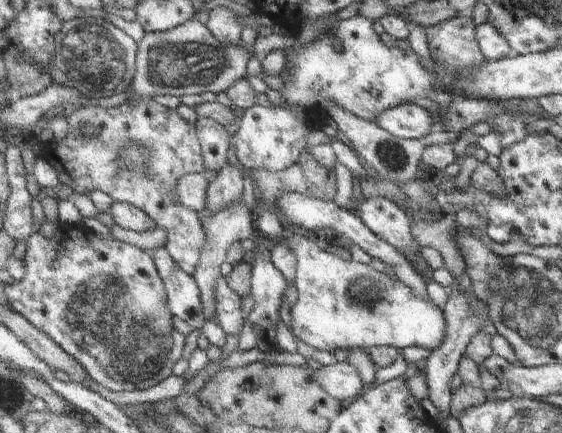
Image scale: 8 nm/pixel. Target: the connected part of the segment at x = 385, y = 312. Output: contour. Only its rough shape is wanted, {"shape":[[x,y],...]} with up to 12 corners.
{"shape":[[323,241],[296,258],[291,331],[316,350],[438,350],[445,310]]}

